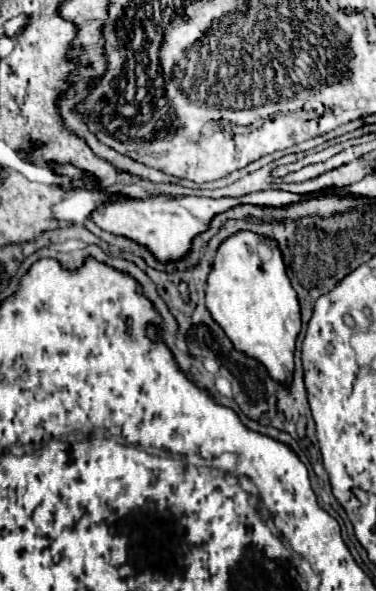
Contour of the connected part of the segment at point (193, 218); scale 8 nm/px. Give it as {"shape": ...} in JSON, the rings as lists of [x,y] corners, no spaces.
{"shape":[[[269,190],[269,192],[253,192],[249,196],[239,196],[239,198],[219,198],[219,200],[211,200],[211,198],[195,198],[195,196],[183,196],[183,198],[145,198],[145,200],[129,200],[129,202],[121,202],[111,198],[111,202],[103,208],[97,208],[93,212],[93,222],[115,234],[115,236],[125,236],[133,242],[137,242],[139,246],[147,248],[157,262],[167,264],[167,262],[179,262],[183,258],[187,258],[193,240],[205,232],[213,220],[213,216],[239,206],[239,204],[255,204],[255,206],[263,206],[263,208],[285,208],[289,204],[297,204],[297,202],[305,202],[311,196],[301,196],[301,194],[291,194],[291,192],[283,192],[283,190]]]}

